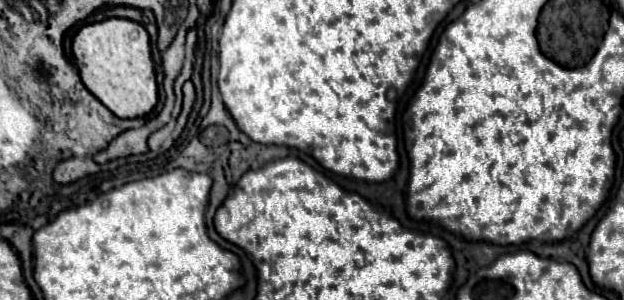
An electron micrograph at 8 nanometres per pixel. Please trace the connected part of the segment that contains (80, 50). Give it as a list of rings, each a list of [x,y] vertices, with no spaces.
[[[107,18],[83,26],[71,44],[75,66],[87,90],[93,92],[117,118],[145,116],[157,104],[157,82],[147,30],[127,18]]]

